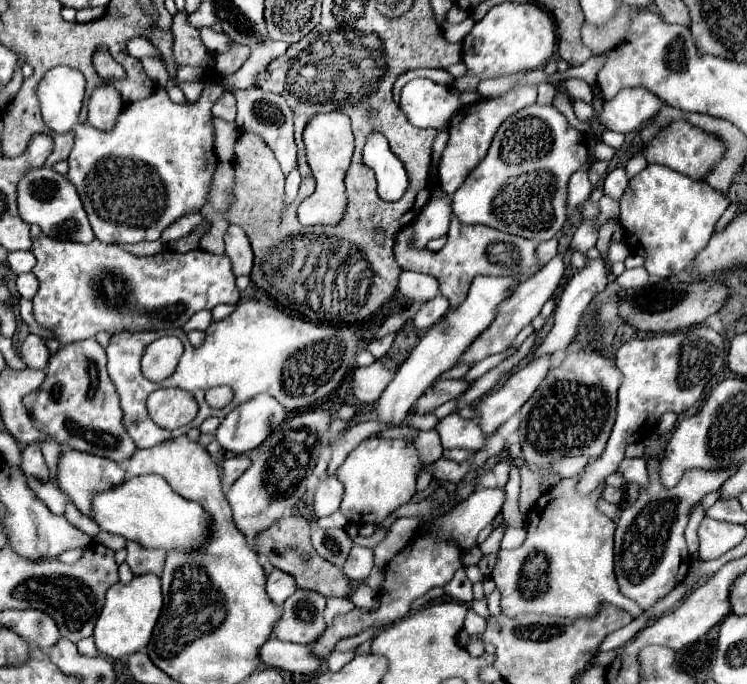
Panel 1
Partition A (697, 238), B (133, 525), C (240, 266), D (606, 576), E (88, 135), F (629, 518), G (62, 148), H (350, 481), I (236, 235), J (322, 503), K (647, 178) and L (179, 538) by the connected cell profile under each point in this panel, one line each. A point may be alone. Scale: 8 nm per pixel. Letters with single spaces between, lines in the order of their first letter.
A K
B L
C I
D
E
F
G
H
J

